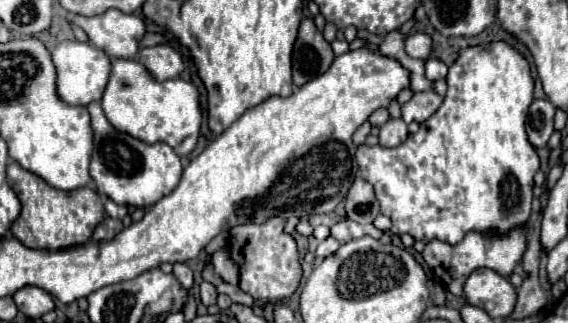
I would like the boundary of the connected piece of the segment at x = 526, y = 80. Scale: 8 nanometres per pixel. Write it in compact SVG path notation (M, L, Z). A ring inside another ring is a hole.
M504 41L490 43L486 47L468 47L468 49L460 51L458 61L448 69L446 83L448 83L448 91L446 91L446 97L444 97L444 103L440 105L440 109L428 121L424 121L420 125L418 133L408 135L408 139L402 145L398 145L394 149L382 149L380 145L358 147L356 159L358 159L358 165L360 165L360 173L366 181L370 181L374 185L376 197L378 197L380 207L382 207L382 215L392 219L390 231L394 235L408 233L416 241L424 241L424 243L442 241L442 243L448 243L448 245L458 245L470 231L494 233L494 235L506 237L512 229L524 227L528 223L528 219L532 217L532 187L534 187L534 175L540 169L540 159L536 155L536 149L530 145L530 141L526 137L526 127L524 127L526 113L528 113L528 107L532 103L532 91L534 91L534 81L532 81L532 75L530 75L528 61L516 49L506 45Z

